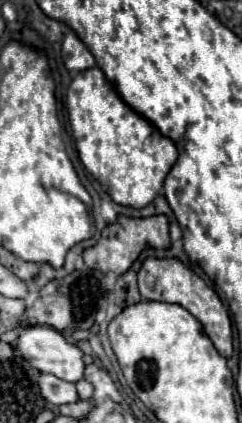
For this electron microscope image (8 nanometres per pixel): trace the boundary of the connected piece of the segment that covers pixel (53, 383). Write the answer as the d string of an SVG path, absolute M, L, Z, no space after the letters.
M41 374L39 376L39 388L41 396L51 404L51 406L61 406L61 404L71 404L79 402L79 394L75 390L73 382L59 380L53 374Z

